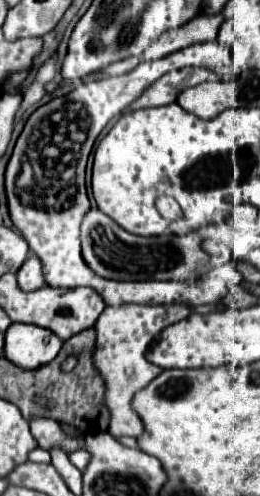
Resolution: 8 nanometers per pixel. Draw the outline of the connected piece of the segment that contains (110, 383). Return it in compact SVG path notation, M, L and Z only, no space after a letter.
M172 303L172 305L120 305L120 307L106 307L104 313L98 317L94 329L96 329L96 345L94 345L94 365L98 373L104 377L104 403L110 411L110 433L114 437L130 435L138 437L142 433L142 423L138 415L132 409L132 397L136 391L146 387L156 373L162 369L146 361L146 351L150 343L156 339L156 335L180 321L186 319L190 313L202 313L204 307L190 307L184 303Z

